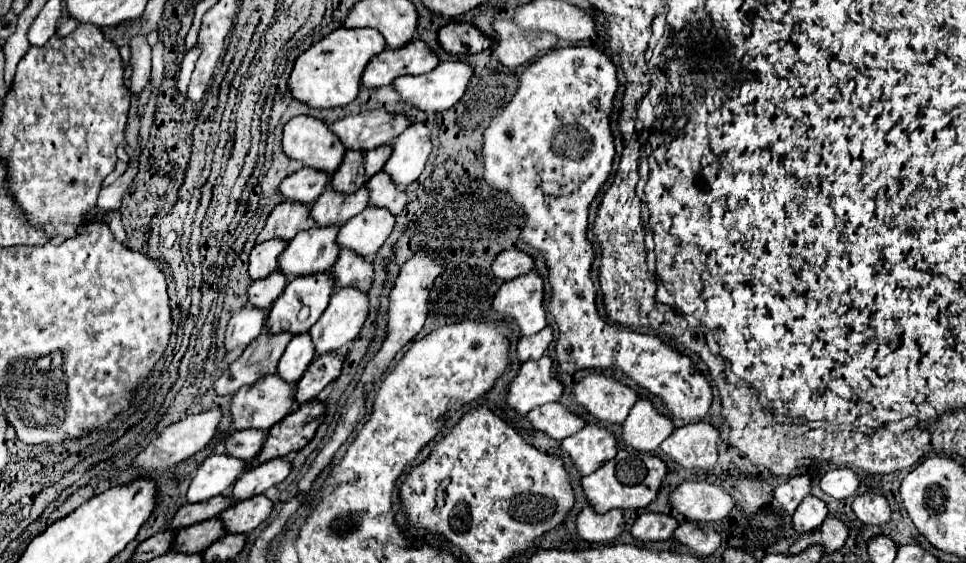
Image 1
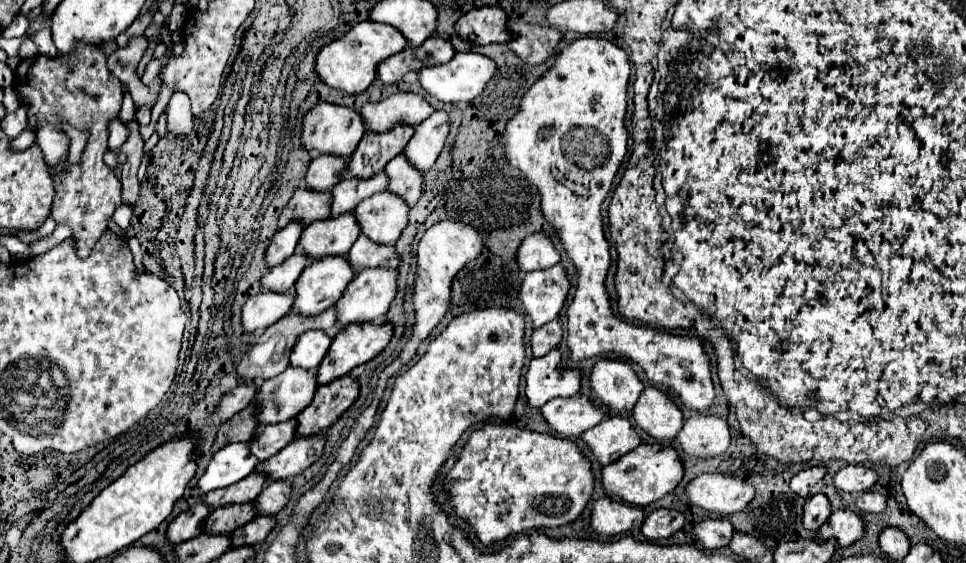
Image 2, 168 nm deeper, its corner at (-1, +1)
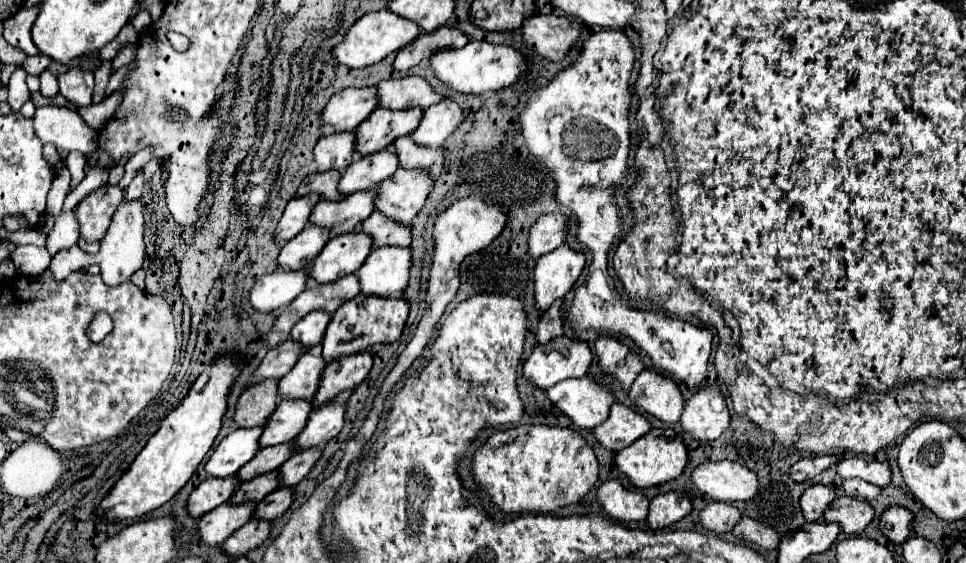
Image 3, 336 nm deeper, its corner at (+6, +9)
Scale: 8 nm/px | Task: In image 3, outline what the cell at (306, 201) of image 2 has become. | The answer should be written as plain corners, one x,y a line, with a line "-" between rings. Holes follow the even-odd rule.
325,171
325,173
313,173
309,177
305,177
305,183
301,185
307,185
307,191
305,193
317,193
321,197
321,201
337,201
341,199
341,195
337,193
337,177
341,177
339,171

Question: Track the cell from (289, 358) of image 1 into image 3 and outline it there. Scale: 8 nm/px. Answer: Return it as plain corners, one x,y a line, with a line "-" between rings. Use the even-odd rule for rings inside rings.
309,313
309,317
303,317
291,331
291,339
297,341
305,351
319,345
323,341
323,333
331,321
329,313

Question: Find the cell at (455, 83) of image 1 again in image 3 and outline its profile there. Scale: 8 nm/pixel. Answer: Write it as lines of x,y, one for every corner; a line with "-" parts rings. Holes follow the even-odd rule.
471,41
461,49
445,49
429,59
431,69
435,77
449,87
451,91
459,93
487,93
487,91
497,91
505,85
515,83
527,69
525,59
511,47
505,45
491,45
491,43
481,43
481,41

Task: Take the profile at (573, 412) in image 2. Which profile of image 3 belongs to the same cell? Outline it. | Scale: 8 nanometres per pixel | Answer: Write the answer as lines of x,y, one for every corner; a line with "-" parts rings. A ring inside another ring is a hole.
589,377
565,379
553,385
547,397
581,429
593,429
603,423
613,405
613,395

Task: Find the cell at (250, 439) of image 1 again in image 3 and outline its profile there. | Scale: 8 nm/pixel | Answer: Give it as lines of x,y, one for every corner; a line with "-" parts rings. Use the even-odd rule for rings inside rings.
283,399
273,415
267,419
263,425
263,433
259,437
261,447
271,447
271,445
281,445
289,443
301,433
305,427
305,421
311,413
311,403
309,401
293,401
293,399

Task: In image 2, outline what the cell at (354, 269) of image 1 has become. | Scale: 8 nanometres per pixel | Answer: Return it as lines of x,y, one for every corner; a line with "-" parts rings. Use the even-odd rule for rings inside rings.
360,235
356,243
352,245
348,259
352,267
366,269
366,267
386,267
386,269
396,269
400,265
400,255
396,253
396,247
392,245
376,245
368,237

